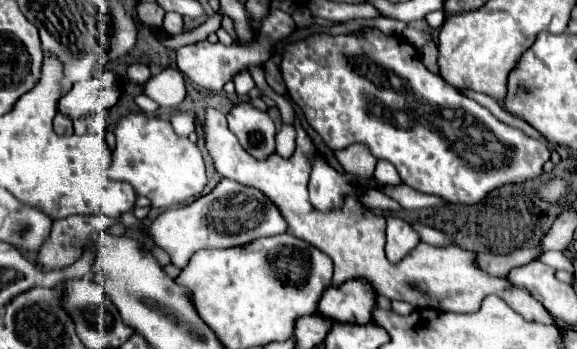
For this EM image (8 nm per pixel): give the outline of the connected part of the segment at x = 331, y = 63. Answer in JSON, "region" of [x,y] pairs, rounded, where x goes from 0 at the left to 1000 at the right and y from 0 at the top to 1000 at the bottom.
{"region":[[[641,86],[634,92],[631,103],[617,103],[617,97],[593,97],[593,103],[565,103],[565,97],[544,97],[530,115],[520,115],[520,120],[510,120],[503,132],[496,132],[492,143],[492,160],[489,160],[489,183],[485,183],[485,201],[489,201],[489,223],[492,223],[492,241],[499,252],[499,269],[506,275],[506,287],[523,309],[534,355],[558,390],[558,401],[565,407],[565,418],[572,418],[575,430],[589,430],[589,424],[600,424],[614,407],[627,407],[634,413],[645,441],[652,453],[666,453],[666,458],[676,458],[697,521],[704,533],[714,533],[718,544],[728,544],[728,550],[738,550],[738,556],[756,556],[756,562],[766,562],[773,567],[776,579],[787,579],[787,585],[825,585],[832,579],[846,550],[873,533],[873,527],[905,527],[912,516],[922,516],[929,504],[936,504],[939,493],[939,476],[943,464],[953,453],[953,424],[939,407],[939,401],[925,401],[919,390],[912,390],[905,372],[898,367],[887,367],[880,355],[870,355],[863,350],[839,304],[832,304],[825,287],[797,269],[794,258],[787,258],[780,241],[773,241],[759,212],[745,206],[735,195],[735,183],[728,178],[724,166],[724,143],[718,132],[711,132],[700,109],[693,103],[669,103],[662,97],[659,86]]]}

